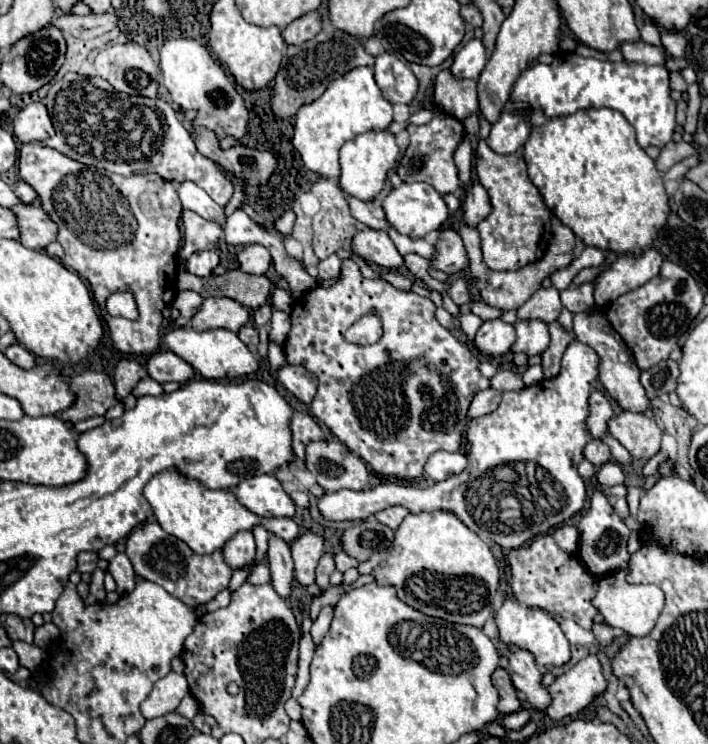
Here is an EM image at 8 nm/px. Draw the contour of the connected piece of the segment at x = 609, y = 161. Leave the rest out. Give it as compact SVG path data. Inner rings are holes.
M590 108L590 110L578 110L576 114L570 114L570 116L550 118L546 124L542 124L542 126L538 126L538 128L532 128L530 138L528 138L526 144L524 144L524 162L526 162L526 166L528 166L528 176L530 176L530 180L534 182L534 186L536 186L538 192L540 192L540 196L544 198L544 204L558 216L558 220L560 220L564 226L570 226L570 230L572 230L586 246L594 246L594 248L608 250L608 252L614 252L614 254L634 254L634 256L640 256L640 252L644 252L644 250L656 240L658 232L666 226L670 206L668 206L668 194L666 194L664 184L662 184L662 174L656 170L654 160L638 146L638 142L636 142L636 138L634 138L634 128L632 128L632 124L630 124L618 110L612 110L612 108Z

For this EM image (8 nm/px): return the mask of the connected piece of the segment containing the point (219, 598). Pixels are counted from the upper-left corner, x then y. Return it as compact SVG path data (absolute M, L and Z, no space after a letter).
M222 590L214 596L214 600L210 600L206 606L196 608L195 613L198 617L203 616L204 612L213 612L216 608L224 608L230 602L230 590Z

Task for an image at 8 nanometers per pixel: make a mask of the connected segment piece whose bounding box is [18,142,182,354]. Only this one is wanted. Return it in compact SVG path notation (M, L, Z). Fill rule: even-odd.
M30 142L20 148L18 168L20 168L20 178L38 192L42 210L58 226L58 242L66 250L62 262L74 268L94 288L94 300L98 302L100 314L108 324L114 346L120 352L152 354L160 344L160 324L162 324L162 310L166 308L166 294L168 294L168 304L172 304L176 296L176 254L182 238L178 222L180 222L182 204L176 196L172 182L160 178L158 174L120 176L106 170L100 172L100 168L80 164L52 148L42 146L40 142ZM112 292L134 294L140 312L140 318L136 322L126 320L122 316L110 316L106 312L106 300Z

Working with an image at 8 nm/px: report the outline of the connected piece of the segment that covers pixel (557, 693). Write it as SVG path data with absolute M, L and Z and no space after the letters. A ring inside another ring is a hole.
M594 654L580 660L572 670L558 676L548 688L550 704L546 714L552 720L562 720L568 716L576 716L582 708L586 708L600 692L604 692L606 680L600 670L600 662Z

